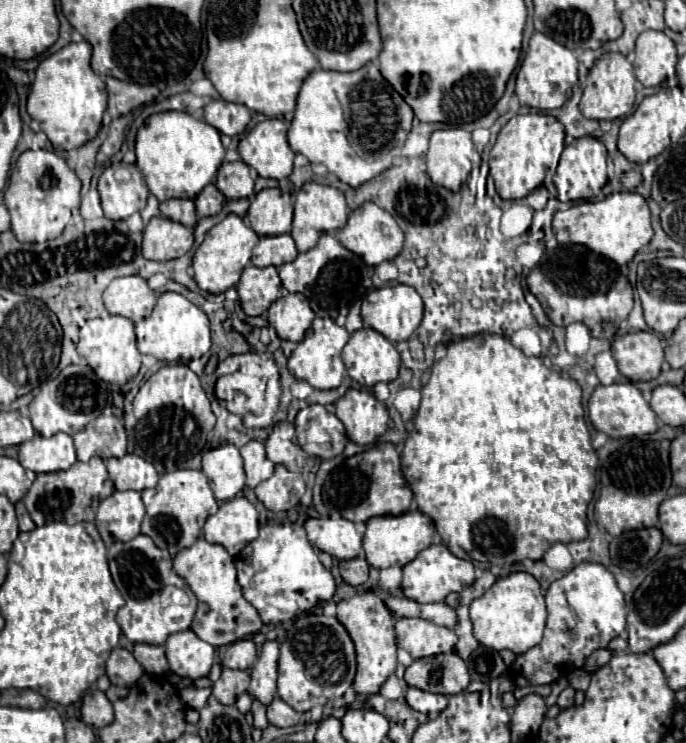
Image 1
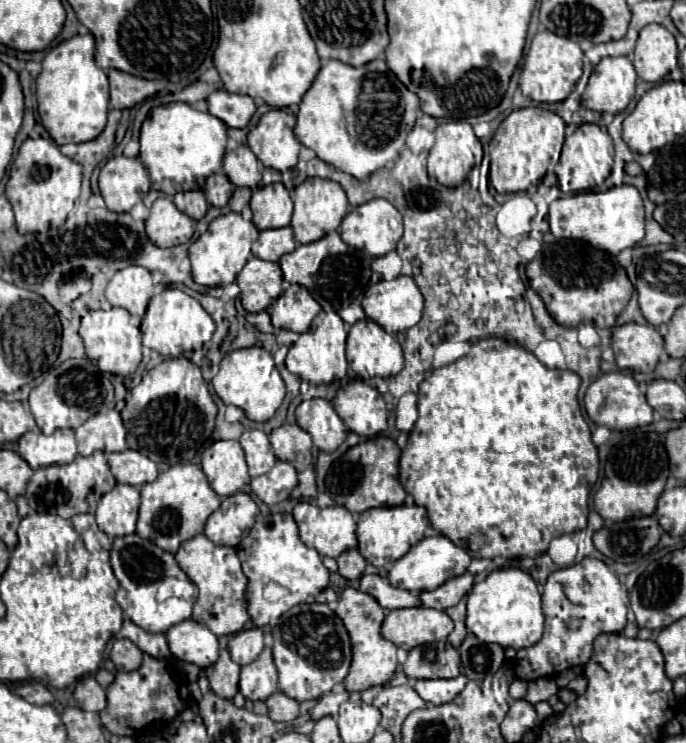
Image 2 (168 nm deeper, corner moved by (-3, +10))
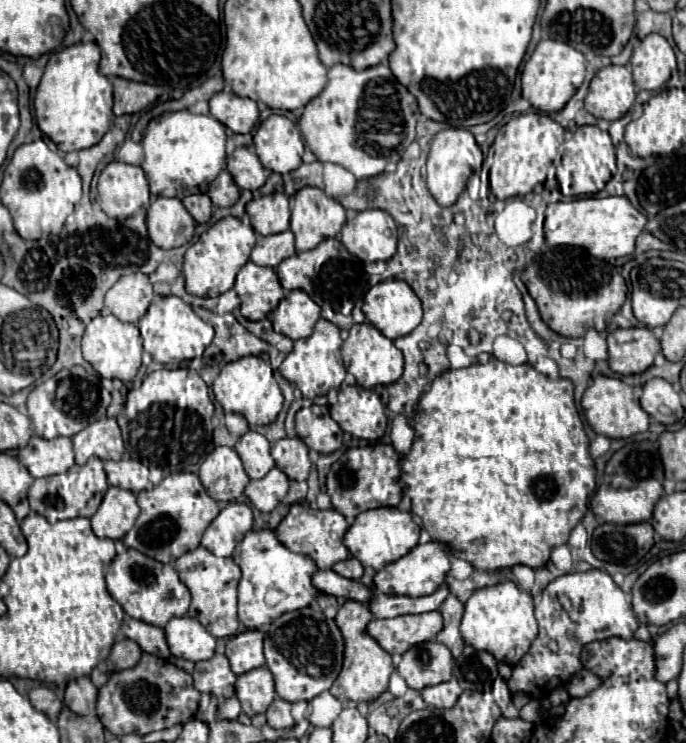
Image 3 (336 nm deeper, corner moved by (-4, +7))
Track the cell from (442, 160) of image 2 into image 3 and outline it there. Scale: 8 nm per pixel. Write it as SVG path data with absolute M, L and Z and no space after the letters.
M444 129L440 133L434 135L432 139L432 147L430 147L430 153L428 153L428 173L426 173L426 185L432 193L432 197L442 205L442 207L448 207L452 205L458 195L466 189L466 181L468 177L472 175L472 151L470 147L476 145L476 139L474 135L468 131L468 129Z

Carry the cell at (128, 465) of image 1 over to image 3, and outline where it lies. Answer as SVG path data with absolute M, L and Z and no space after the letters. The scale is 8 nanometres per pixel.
M124 457L120 461L106 461L104 469L108 475L108 483L114 487L128 489L134 493L152 487L148 467L130 457Z

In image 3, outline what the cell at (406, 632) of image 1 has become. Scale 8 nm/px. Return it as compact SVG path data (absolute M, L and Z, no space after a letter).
M438 611L420 615L400 615L394 619L374 619L368 633L388 653L406 653L410 647L432 641L442 631L442 615Z

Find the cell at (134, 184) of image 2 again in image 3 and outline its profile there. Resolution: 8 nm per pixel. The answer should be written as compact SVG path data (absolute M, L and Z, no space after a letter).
M112 161L100 173L98 195L102 211L118 221L124 221L140 207L148 205L148 179L136 165Z

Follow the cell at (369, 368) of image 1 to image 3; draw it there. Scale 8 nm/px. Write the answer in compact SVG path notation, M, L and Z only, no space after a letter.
M360 323L350 329L350 335L342 345L342 359L344 359L346 371L356 377L360 387L366 387L366 389L372 389L376 385L390 385L394 381L398 381L404 371L402 351L394 345L394 341L384 337L370 323Z

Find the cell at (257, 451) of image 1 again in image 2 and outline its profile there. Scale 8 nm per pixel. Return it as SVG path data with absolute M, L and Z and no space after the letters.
M245 430L239 438L239 444L245 452L251 476L267 474L275 466L277 458L269 444L269 436L263 430Z

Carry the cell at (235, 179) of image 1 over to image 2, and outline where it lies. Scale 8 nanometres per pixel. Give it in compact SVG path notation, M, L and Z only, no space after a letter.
M239 146L237 150L231 150L225 154L225 174L235 186L247 186L255 188L261 182L261 170L255 154L249 150L249 146Z

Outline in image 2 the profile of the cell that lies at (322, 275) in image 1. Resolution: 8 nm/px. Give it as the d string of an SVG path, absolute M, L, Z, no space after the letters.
M329 232L325 238L311 242L311 244L301 244L293 252L285 254L281 260L281 270L283 278L289 284L301 284L305 286L311 296L323 306L325 312L339 312L347 308L349 300L355 300L359 294L363 294L369 286L371 270L367 266L367 258L359 252L347 246L339 232Z

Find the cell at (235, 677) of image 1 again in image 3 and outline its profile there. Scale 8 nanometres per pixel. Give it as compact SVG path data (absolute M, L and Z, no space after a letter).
M216 653L212 659L196 663L192 677L194 677L194 687L200 693L212 693L218 699L234 697L236 675L232 673L226 655Z

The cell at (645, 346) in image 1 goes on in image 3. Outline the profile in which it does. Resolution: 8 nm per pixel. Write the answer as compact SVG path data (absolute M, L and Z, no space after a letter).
M648 327L617 328L608 333L608 363L618 375L640 375L660 353L660 341Z

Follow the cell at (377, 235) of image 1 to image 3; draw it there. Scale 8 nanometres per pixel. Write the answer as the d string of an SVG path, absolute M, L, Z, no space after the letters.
M382 209L360 211L340 231L346 249L364 261L388 261L396 253L396 239L394 219Z

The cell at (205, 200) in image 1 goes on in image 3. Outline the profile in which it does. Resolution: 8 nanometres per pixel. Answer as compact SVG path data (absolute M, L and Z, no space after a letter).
M222 171L212 183L210 183L210 189L208 189L208 197L212 199L212 203L216 207L232 207L238 197L240 197L240 189L238 185L234 183L234 179L230 177L228 171Z

